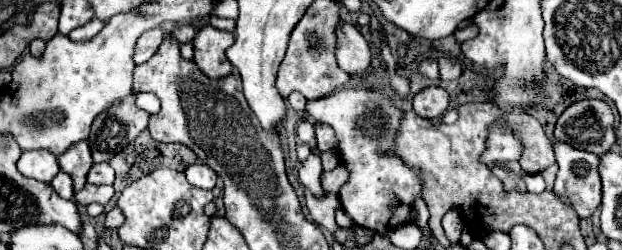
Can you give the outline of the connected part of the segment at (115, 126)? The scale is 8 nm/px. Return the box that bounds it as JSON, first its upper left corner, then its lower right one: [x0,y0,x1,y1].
[88,93,148,163]

